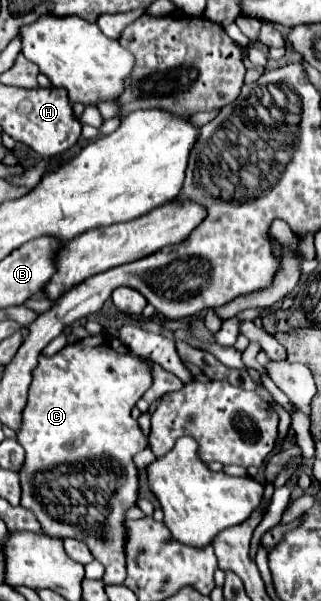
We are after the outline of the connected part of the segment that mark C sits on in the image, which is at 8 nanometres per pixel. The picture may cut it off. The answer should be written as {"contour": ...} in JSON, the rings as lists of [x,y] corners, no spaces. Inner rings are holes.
{"contour":[[[106,333],[86,337],[74,345],[66,345],[52,357],[40,357],[34,371],[34,381],[30,385],[28,403],[22,411],[22,427],[16,435],[20,445],[26,449],[24,465],[18,471],[22,485],[20,505],[36,515],[44,535],[56,539],[72,537],[86,543],[94,559],[106,567],[102,577],[106,585],[120,585],[126,579],[124,515],[130,507],[136,507],[140,499],[134,455],[148,445],[138,421],[130,417],[130,409],[150,389],[150,385],[152,363],[146,357],[132,353],[118,337]]]}

